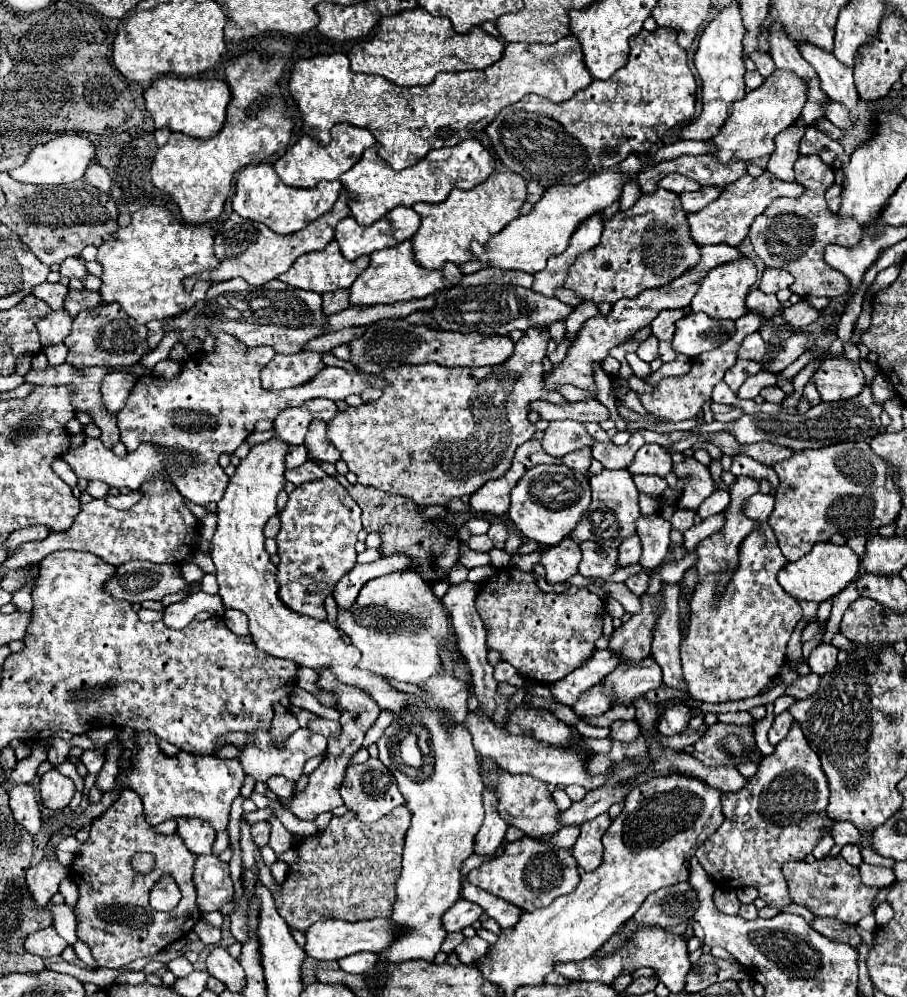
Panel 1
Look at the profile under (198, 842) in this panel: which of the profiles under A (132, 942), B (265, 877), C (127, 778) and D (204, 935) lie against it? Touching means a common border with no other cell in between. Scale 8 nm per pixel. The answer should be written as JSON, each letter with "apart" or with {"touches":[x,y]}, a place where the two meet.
{"A":{"touches":[185,844]},"B":"apart","C":{"touches":[199,818]},"D":"apart"}

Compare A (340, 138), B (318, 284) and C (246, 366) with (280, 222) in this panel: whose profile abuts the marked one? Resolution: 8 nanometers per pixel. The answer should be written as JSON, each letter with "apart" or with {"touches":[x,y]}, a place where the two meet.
{"A":{"touches":[295,186]},"B":"apart","C":"apart"}

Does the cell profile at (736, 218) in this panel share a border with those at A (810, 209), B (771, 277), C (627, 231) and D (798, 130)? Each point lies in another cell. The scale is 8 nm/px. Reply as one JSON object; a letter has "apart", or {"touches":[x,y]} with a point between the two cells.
{"A":{"touches":[777,198]},"B":"apart","C":{"touches":[690,233]},"D":{"touches":[778,177]}}

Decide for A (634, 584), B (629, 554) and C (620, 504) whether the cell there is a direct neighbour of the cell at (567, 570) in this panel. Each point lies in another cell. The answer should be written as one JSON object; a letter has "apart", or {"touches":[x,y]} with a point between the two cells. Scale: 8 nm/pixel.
{"A":"apart","B":"apart","C":{"touches":[574,539]}}

